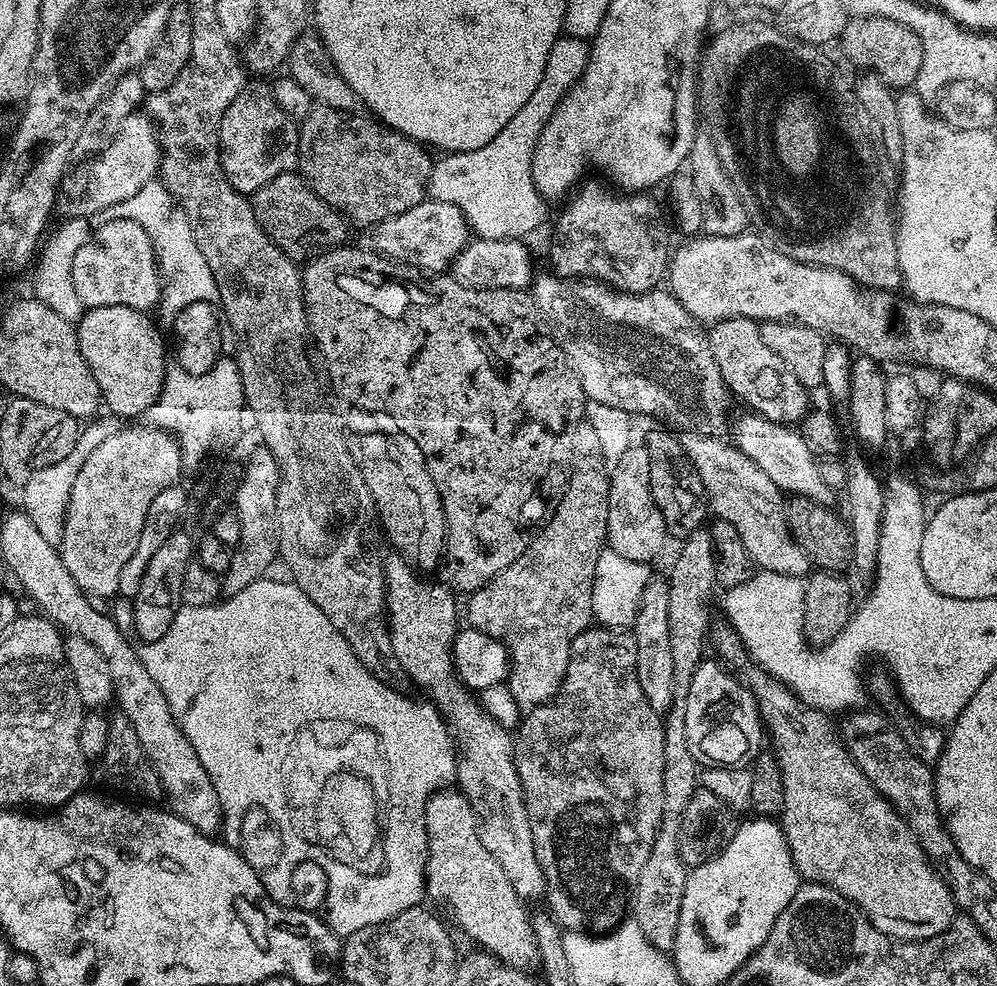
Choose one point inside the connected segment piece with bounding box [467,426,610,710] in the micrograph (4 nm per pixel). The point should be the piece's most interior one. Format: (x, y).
(537, 606)

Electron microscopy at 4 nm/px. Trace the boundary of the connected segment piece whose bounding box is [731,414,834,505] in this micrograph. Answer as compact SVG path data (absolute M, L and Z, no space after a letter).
M747 414L732 428L731 439L758 470L763 470L770 477L770 482L780 488L781 493L789 497L805 496L815 504L831 505L834 494L826 482L822 482L820 465L814 459L812 447L804 441L803 435L795 427L778 422L770 422L765 416Z

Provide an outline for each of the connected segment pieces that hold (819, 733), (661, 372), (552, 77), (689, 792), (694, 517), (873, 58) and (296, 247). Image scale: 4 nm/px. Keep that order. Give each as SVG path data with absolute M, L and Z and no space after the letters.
M721 622L717 628L715 625L711 629L710 644L716 647L715 655L725 665L733 669L745 667L743 683L754 701L755 711L756 708L760 711L768 727L768 736L772 739L770 748L782 770L782 790L786 790L782 817L784 837L798 874L805 881L824 884L842 894L851 904L857 904L878 931L893 936L895 940L929 940L947 930L957 919L958 909L946 882L935 866L928 863L928 855L903 818L896 813L896 807L868 781L862 770L858 770L840 738L833 717L826 712L817 712L815 708L805 708L782 681L751 663L744 644L727 623Z
M555 274L547 275L537 275L533 279L530 285L530 299L548 335L556 341L556 345L566 354L574 374L578 374L578 382L582 382L582 390L589 401L592 400L603 405L620 407L636 418L639 418L639 416L661 416L662 419L669 420L672 424L677 424L677 426L672 425L677 429L695 430L707 436L713 435L717 430L720 430L716 428L723 426L724 415L728 412L728 400L730 401L728 387L724 385L722 370L718 370L718 362L714 362L714 350L710 350L710 342L705 329L677 302L671 291L618 292L616 289L608 287L607 284L601 284L599 280L565 278Z
M561 35L546 58L546 70L538 90L530 94L526 106L506 122L506 126L486 146L469 152L453 152L437 159L430 181L434 192L465 203L465 215L479 228L485 240L519 240L528 238L535 228L544 224L549 205L536 189L532 177L532 155L544 124L550 122L562 98L580 81L588 65L590 44L576 36Z
M673 703L670 714L663 717L663 722L666 742L666 762L662 776L664 817L650 850L650 858L646 858L646 866L642 866L642 874L631 889L630 916L642 934L646 934L649 942L660 952L667 953L674 946L674 938L678 934L678 914L682 914L682 894L686 890L689 874L678 850L680 819L682 810L686 810L686 802L690 802L696 793L702 768L696 763L694 754L690 754L690 746L686 742L683 703Z
M652 432L648 437L643 437L642 443L650 454L650 490L658 510L662 510L668 535L683 538L702 527L709 519L710 509L708 498L704 495L702 478L698 478L698 470L694 470L686 450L681 446L680 436L672 432Z
M851 17L839 38L838 47L850 63L873 76L881 76L893 90L911 89L918 78L918 70L922 70L922 42L918 42L918 34L902 26L902 22L894 22L894 18Z
M296 172L278 174L278 178L266 182L266 186L262 186L256 192L251 193L250 199L256 220L264 228L265 234L291 260L297 262L307 261L309 258L326 252L330 248L341 247L347 241L344 239L348 236L348 228L350 229L349 221L345 220L340 213L332 209L329 204L322 202L322 198L318 198L318 194L314 194L314 190L308 185L308 181L304 179L303 175L297 174Z

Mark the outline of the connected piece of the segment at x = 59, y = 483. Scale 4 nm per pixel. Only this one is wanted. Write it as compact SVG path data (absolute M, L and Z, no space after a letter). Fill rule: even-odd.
M93 419L83 425L74 450L70 450L70 454L66 454L66 458L62 458L62 462L38 470L22 486L22 492L24 492L22 510L28 515L30 522L34 522L34 527L37 528L38 534L42 534L42 538L46 538L46 542L54 545L59 545L60 543L60 535L64 529L64 515L66 514L66 506L70 498L70 486L74 486L74 478L78 474L82 462L86 462L86 458L90 458L90 453L94 451L94 446L98 446L98 442L102 442L102 438L110 438L110 434L118 431L118 424L115 419L100 419Z

